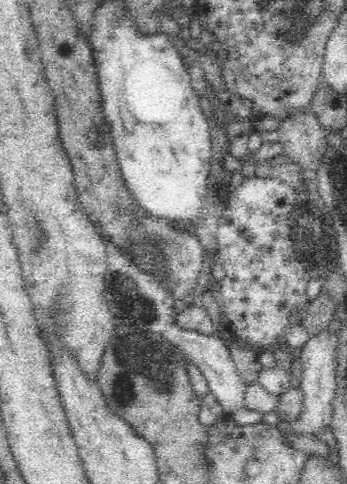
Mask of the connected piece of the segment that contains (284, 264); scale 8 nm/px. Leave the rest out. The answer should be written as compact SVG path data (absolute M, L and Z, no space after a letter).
M254 176L243 180L238 189L234 193L234 197L227 207L224 207L221 211L221 215L218 217L217 222L217 251L218 260L221 262L221 265L224 269L224 278L221 280L221 288L219 288L219 297L222 307L224 308L225 319L231 325L232 330L234 331L235 337L239 337L244 342L249 342L251 346L255 344L272 344L276 346L277 342L282 342L284 340L283 329L286 326L290 326L287 321L289 311L294 307L305 307L305 310L308 307L306 299L306 284L311 280L309 272L305 269L305 265L301 262L298 262L295 258L295 248L292 241L292 238L288 234L288 213L292 204L297 201L299 198L296 194L296 191L291 189L287 183L279 181L279 179L271 178L255 178Z

